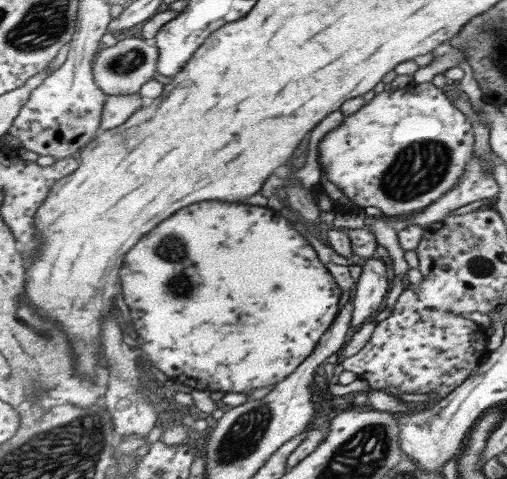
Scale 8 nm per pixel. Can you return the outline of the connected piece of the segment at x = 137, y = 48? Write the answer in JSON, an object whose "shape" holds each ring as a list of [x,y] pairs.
{"shape":[[[127,38],[117,42],[114,46],[100,49],[95,62],[93,63],[95,81],[99,88],[103,88],[107,95],[129,96],[137,94],[141,86],[154,80],[153,76],[158,74],[159,46],[152,41],[141,38]]]}

